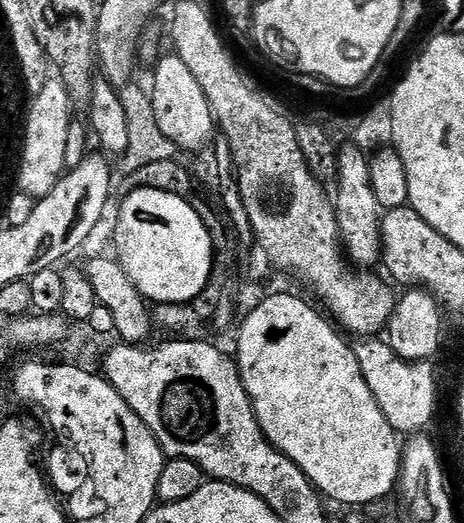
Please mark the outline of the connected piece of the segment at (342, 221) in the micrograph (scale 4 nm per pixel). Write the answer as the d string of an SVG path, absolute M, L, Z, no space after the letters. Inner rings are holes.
M352 142L339 149L336 157L336 196L334 192L334 207L336 221L340 227L340 239L343 243L347 259L353 265L368 270L379 265L382 260L382 245L380 243L380 222L382 209L378 198L374 198L374 186L370 186L369 153L357 148Z

